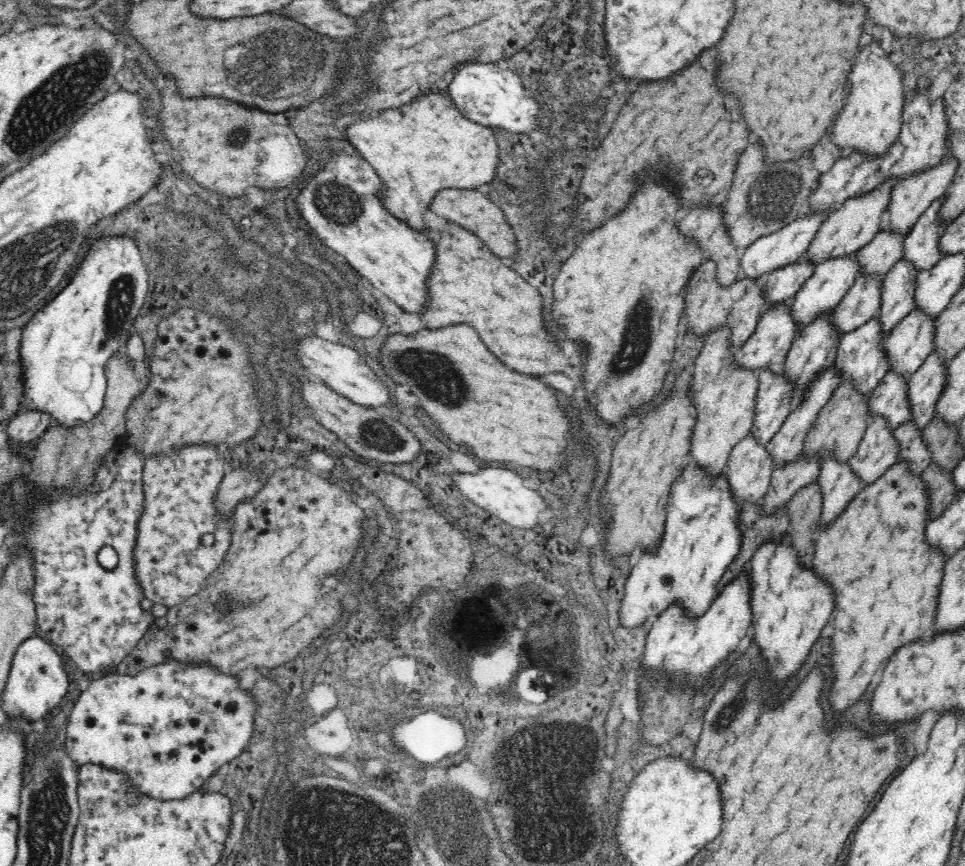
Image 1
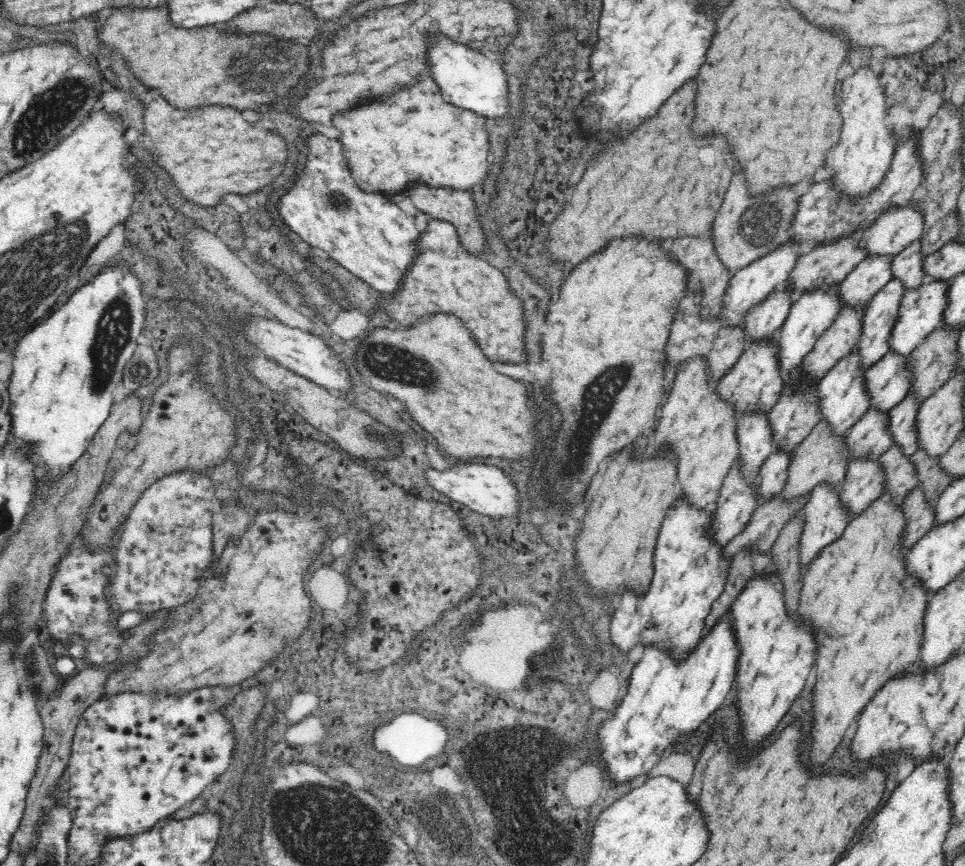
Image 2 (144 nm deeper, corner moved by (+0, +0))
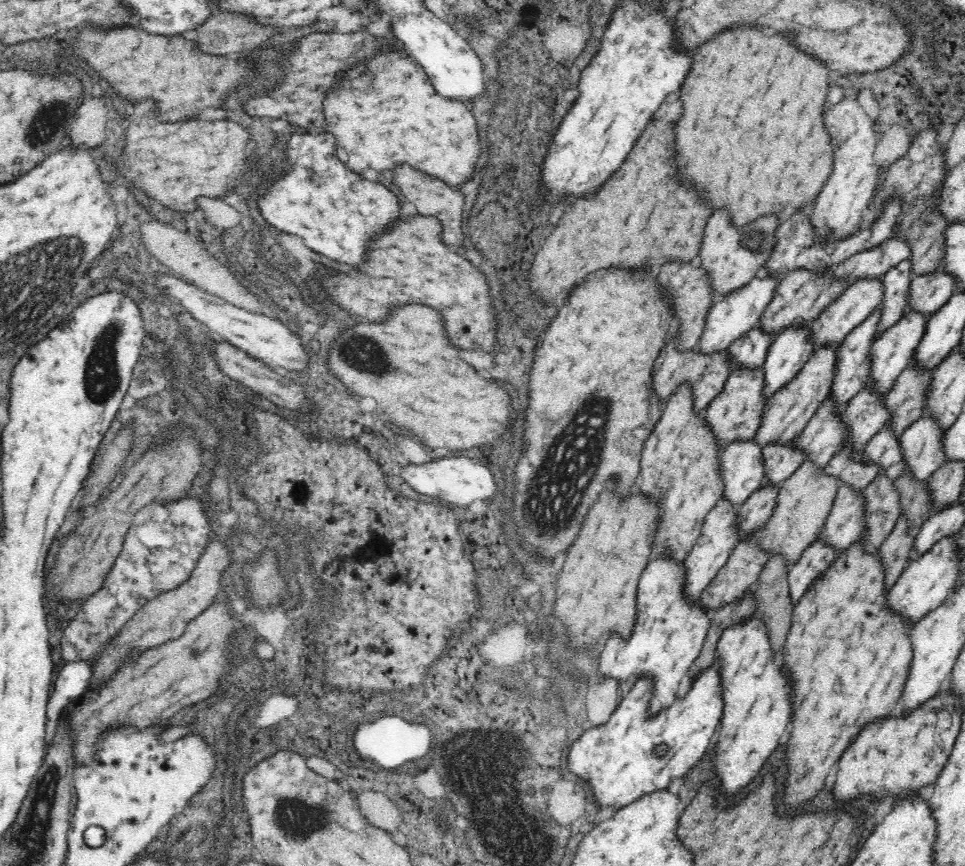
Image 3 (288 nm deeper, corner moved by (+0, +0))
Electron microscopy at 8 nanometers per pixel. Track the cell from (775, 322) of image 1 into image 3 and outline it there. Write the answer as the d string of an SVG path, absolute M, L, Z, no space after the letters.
M738 364L732 368L730 378L726 380L724 388L720 394L716 394L714 400L710 400L708 410L708 420L716 430L716 436L720 438L722 448L730 440L738 438L754 438L762 426L762 416L766 412L766 370L764 366L746 366Z

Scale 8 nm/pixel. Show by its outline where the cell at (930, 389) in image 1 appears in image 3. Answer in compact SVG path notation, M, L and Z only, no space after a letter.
M884 424L868 442L864 448L862 460L876 462L880 468L886 470L886 474L896 480L900 474L906 472L908 464L904 458L904 450L900 444L900 438L896 436L896 430L890 424Z

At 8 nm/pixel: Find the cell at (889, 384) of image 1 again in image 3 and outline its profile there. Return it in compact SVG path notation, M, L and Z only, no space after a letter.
M846 442L838 452L832 454L826 470L840 476L842 482L864 490L882 468L876 462L862 460L862 456L864 450L856 450L854 442Z

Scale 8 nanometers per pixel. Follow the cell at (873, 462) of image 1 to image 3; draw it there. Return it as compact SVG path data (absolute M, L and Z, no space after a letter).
M842 482L840 490L838 490L838 496L836 496L836 502L834 502L834 508L826 520L826 526L824 530L820 532L832 546L836 546L838 554L840 550L846 550L850 544L858 542L862 538L866 530L866 496L864 496L864 490L860 488L854 488L852 484L848 482Z

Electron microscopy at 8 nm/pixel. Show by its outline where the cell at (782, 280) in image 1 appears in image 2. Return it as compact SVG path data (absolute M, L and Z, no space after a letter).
M784 284L782 288L774 288L760 302L750 306L750 310L742 318L742 324L746 332L752 336L752 340L772 336L772 334L778 336L778 330L786 322L794 296L796 290L790 284Z

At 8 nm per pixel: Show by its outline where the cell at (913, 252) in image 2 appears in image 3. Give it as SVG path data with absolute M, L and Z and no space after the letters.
M912 258L902 260L898 266L890 268L884 274L884 300L882 300L882 322L880 322L880 334L892 326L906 310L910 300L910 286L912 286Z

